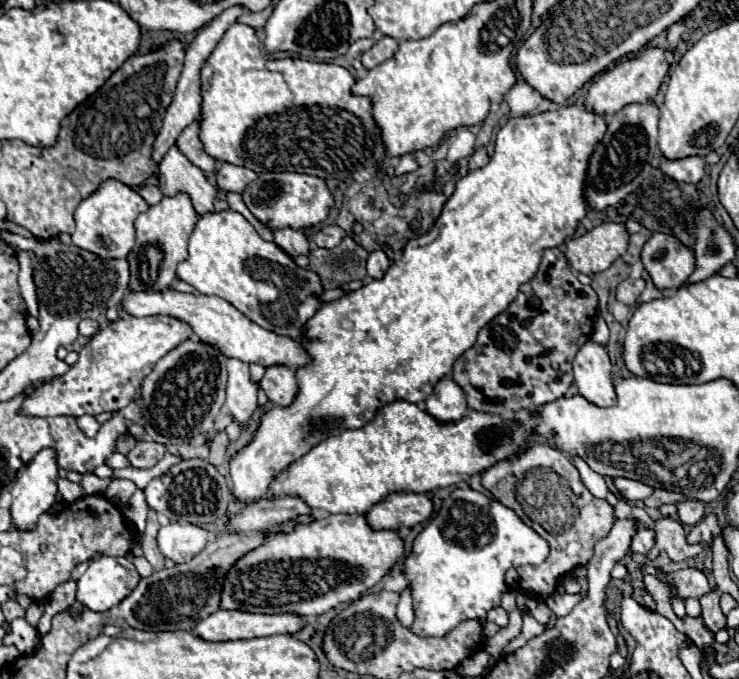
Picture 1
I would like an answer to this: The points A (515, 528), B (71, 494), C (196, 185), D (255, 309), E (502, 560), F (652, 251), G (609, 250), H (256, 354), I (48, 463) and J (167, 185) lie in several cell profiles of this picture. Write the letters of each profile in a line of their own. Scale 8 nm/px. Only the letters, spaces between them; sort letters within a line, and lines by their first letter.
A E
B
C J
D
F
G
H
I

